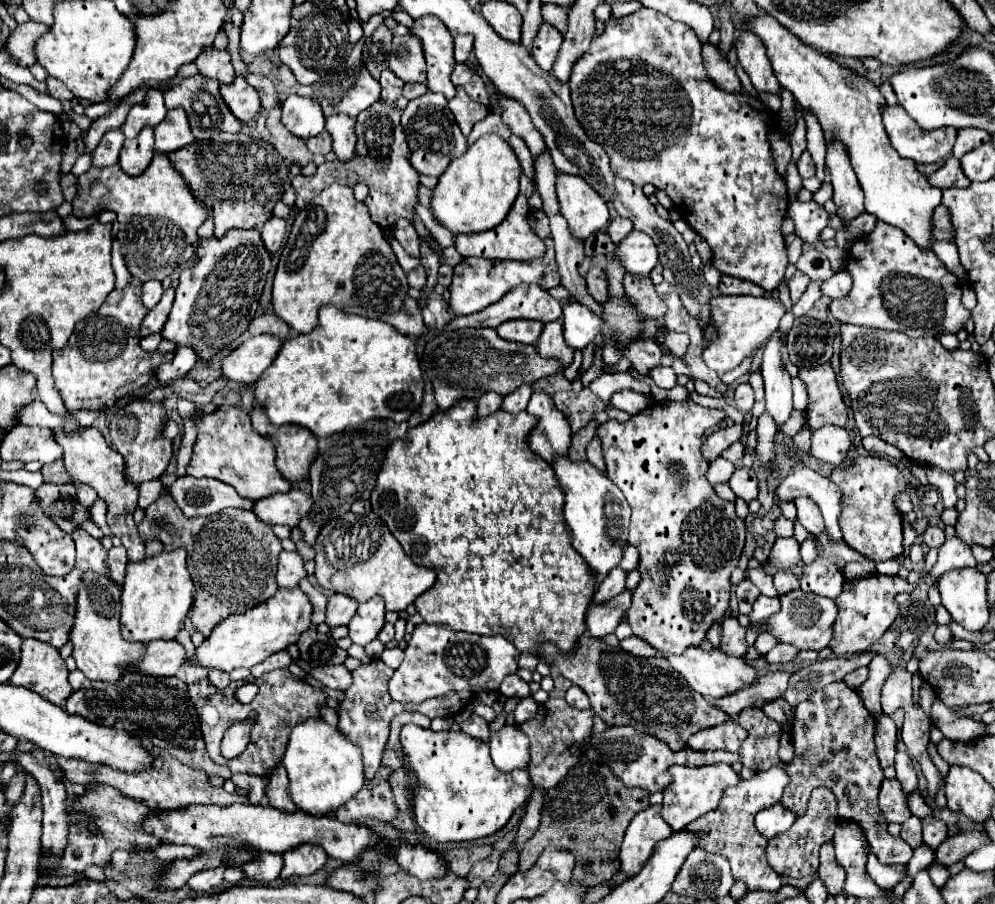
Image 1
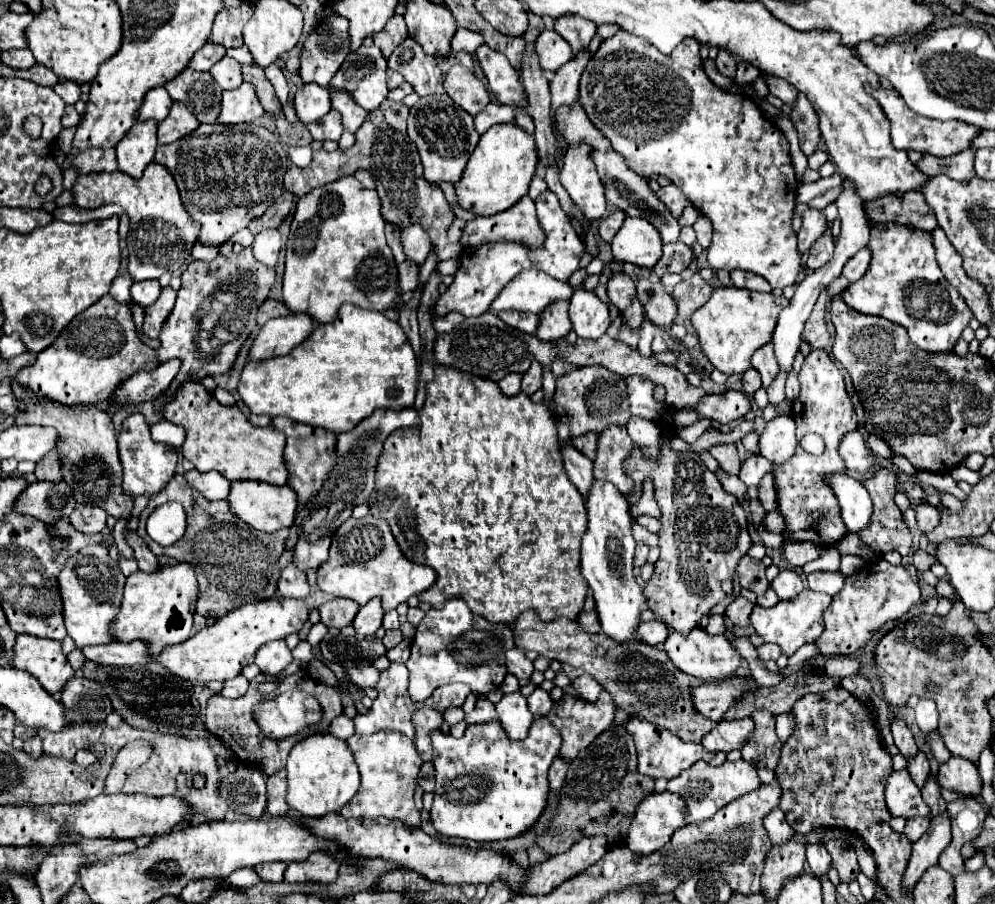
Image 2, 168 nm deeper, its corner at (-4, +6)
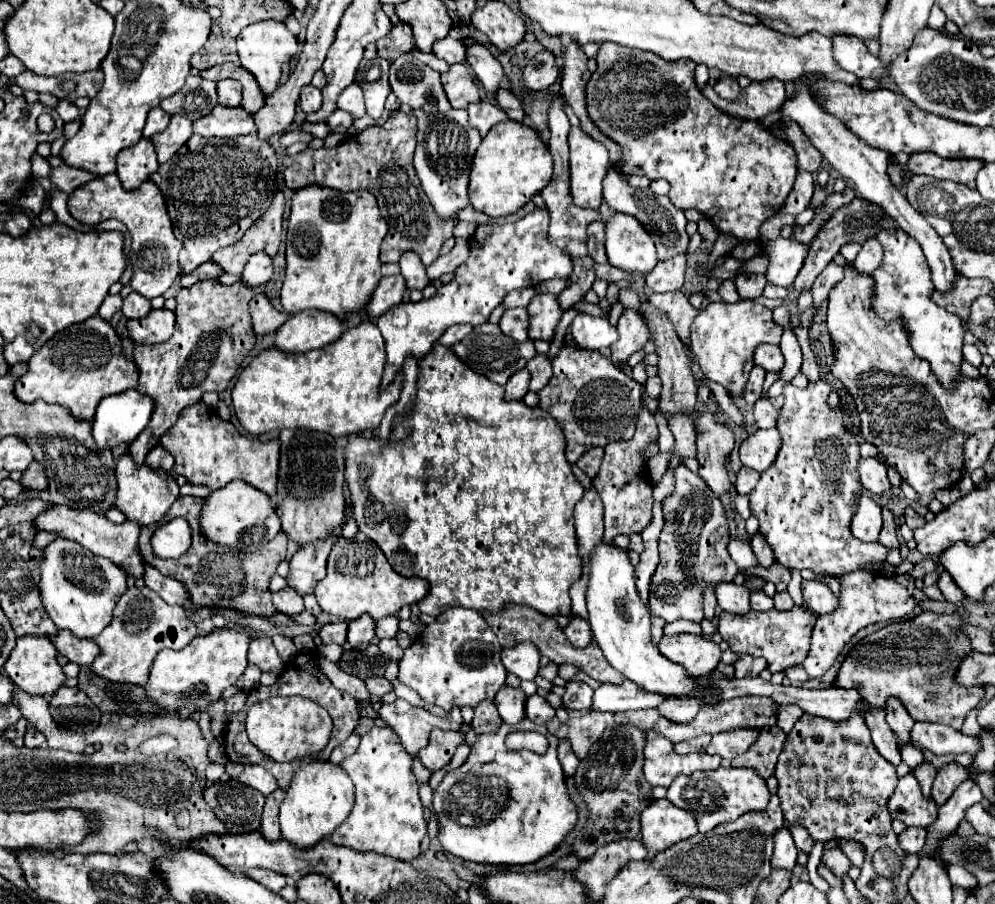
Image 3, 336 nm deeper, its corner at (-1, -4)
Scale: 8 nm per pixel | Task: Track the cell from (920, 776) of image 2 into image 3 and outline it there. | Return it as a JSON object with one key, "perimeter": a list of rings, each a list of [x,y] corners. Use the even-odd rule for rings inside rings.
{"perimeter":[[[905,744],[905,746],[901,746],[899,750],[901,750],[903,762],[905,762],[909,768],[915,768],[915,766],[919,766],[919,764],[925,760],[925,758],[923,758],[923,752],[921,752],[917,746],[913,746],[913,744]]]}

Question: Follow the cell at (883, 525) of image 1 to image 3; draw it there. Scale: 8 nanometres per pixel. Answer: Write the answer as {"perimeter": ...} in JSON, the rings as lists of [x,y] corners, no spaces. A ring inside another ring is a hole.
{"perimeter":[[[883,508],[883,530],[881,530],[879,542],[885,544],[887,548],[899,548],[899,540],[897,540],[897,526],[895,526],[895,520],[893,520],[889,508]]]}

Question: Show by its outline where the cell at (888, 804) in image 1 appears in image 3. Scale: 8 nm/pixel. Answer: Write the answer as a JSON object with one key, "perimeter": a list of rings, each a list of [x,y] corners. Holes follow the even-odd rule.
{"perimeter":[[[913,774],[899,778],[899,784],[889,800],[889,812],[905,826],[931,826],[937,820],[937,804],[921,794],[919,782]]]}

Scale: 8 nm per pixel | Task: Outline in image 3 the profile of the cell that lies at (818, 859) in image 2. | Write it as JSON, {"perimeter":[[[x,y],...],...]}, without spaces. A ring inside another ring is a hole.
{"perimeter":[[[787,824],[795,844],[797,844],[797,850],[803,850],[803,852],[811,852],[811,846],[813,846],[813,840],[809,836],[809,832],[805,828],[801,828],[799,824]]]}

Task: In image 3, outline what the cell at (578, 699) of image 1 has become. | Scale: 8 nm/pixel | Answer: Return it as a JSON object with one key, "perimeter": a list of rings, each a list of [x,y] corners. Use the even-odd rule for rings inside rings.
{"perimeter":[[[577,680],[567,682],[563,696],[563,704],[567,706],[567,710],[589,710],[591,700],[593,700],[593,688],[589,684]]]}

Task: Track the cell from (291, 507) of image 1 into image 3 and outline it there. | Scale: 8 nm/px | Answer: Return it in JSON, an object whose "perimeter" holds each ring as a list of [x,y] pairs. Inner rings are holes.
{"perimeter":[[[241,480],[225,484],[225,488],[213,490],[201,508],[199,516],[201,534],[223,546],[237,546],[243,552],[253,552],[261,546],[265,546],[269,540],[273,540],[281,532],[281,522],[277,520],[275,508],[271,506],[269,496],[263,492],[257,492],[251,484],[245,484]]]}

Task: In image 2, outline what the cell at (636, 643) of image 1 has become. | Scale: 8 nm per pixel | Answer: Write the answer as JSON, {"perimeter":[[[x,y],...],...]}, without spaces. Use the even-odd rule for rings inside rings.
{"perimeter":[[[654,620],[654,622],[644,622],[636,628],[636,636],[650,646],[660,646],[664,644],[664,640],[668,638],[668,628],[662,626],[662,622]]]}

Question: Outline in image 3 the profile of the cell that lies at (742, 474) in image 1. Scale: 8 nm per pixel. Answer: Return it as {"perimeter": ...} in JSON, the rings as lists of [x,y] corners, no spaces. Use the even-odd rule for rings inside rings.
{"perimeter":[[[741,468],[739,474],[737,474],[737,480],[735,480],[735,488],[739,494],[749,494],[759,482],[759,472],[757,470],[751,470],[751,468]]]}

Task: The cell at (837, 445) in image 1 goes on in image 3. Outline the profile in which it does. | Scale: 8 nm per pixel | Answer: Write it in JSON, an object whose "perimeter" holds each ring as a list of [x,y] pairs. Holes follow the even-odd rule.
{"perimeter":[[[861,458],[859,460],[859,476],[861,476],[863,488],[873,494],[883,494],[883,492],[891,490],[887,470],[877,458]]]}

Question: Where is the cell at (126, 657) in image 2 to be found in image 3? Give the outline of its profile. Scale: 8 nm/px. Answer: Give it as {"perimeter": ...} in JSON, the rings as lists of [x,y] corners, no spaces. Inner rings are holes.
{"perimeter":[[[59,630],[57,634],[49,636],[49,640],[59,654],[67,656],[69,662],[75,662],[79,666],[89,666],[97,658],[97,652],[101,652],[91,638],[79,638],[69,630]]]}

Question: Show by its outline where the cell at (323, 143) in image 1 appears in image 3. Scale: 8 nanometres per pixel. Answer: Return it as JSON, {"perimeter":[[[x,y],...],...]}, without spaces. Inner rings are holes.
{"perimeter":[[[335,110],[333,116],[329,116],[327,124],[333,128],[333,132],[339,132],[339,134],[345,134],[347,128],[353,124],[353,116],[343,112],[343,110]]]}

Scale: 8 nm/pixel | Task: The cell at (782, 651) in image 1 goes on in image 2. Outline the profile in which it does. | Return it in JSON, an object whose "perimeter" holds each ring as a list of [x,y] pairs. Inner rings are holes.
{"perimeter":[[[762,644],[758,648],[758,656],[760,660],[778,660],[782,656],[782,650],[776,644]]]}

